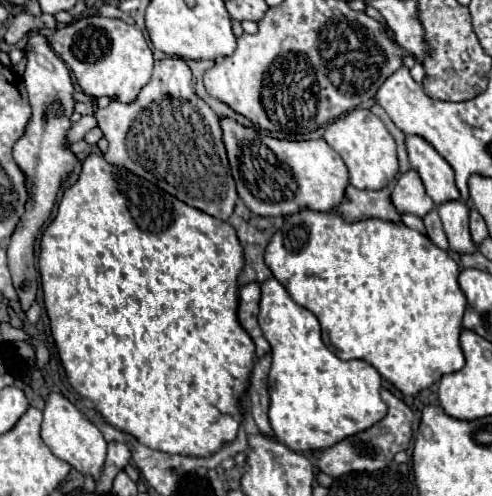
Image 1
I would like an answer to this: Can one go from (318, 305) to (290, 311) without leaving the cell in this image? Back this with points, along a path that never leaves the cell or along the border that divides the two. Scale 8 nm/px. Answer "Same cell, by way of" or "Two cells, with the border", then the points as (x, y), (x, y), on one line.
Two cells, with the border (274, 276), (297, 305), (305, 307), (305, 309), (308, 309), (317, 317), (320, 323), (322, 340), (339, 359), (358, 359), (367, 361), (371, 365)

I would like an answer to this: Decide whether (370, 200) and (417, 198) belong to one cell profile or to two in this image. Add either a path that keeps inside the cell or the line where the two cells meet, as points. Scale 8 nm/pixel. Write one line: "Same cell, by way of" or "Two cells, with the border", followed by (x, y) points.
Two cells, with the border (400, 214), (393, 205), (391, 193), (393, 193), (395, 183), (397, 183), (397, 179), (399, 179), (401, 174)

